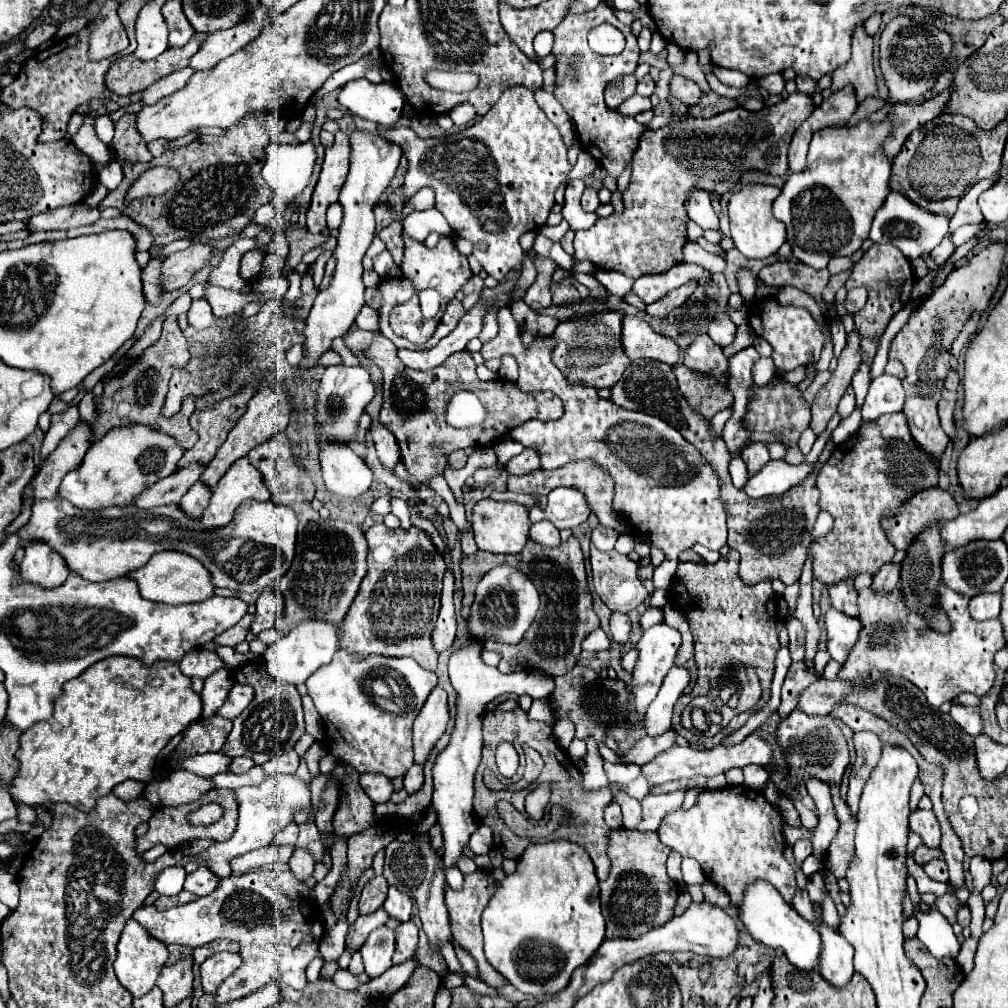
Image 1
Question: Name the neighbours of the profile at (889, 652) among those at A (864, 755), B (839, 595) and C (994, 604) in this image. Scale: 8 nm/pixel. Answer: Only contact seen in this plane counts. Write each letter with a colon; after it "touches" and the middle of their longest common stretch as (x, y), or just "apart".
A: apart
B: touches (857, 606)
C: touches (975, 619)

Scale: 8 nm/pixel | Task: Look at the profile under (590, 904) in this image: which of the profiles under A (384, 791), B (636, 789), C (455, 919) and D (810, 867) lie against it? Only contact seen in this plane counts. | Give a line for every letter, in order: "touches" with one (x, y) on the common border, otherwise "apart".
A: apart
B: apart
C: touches (483, 938)
D: apart

